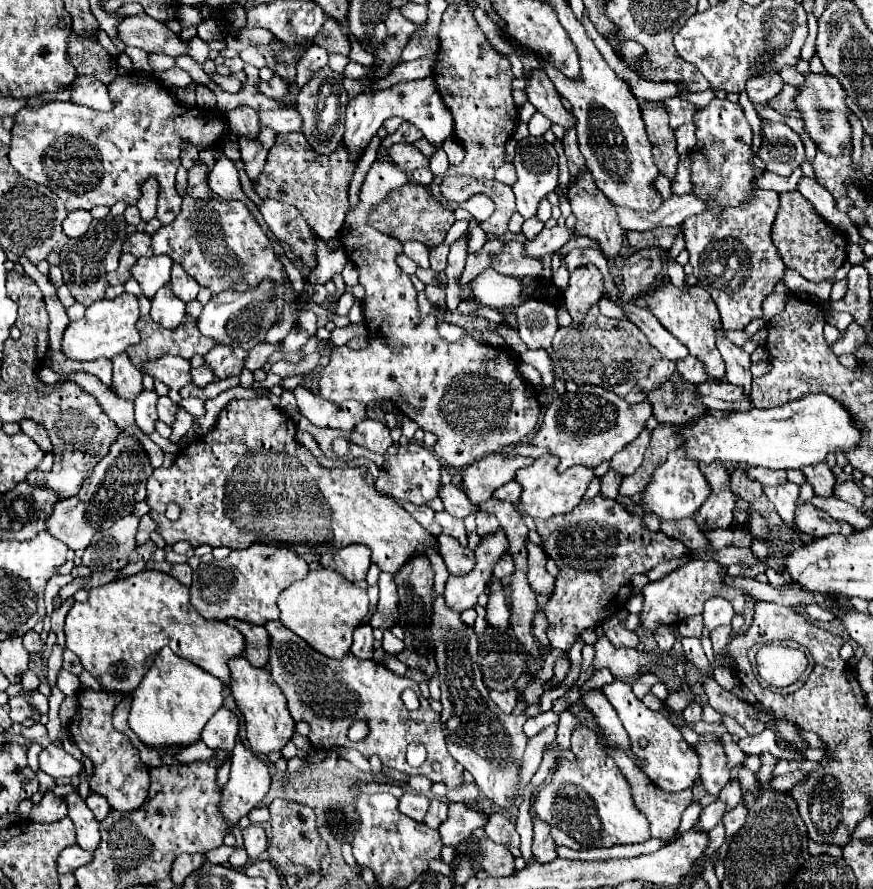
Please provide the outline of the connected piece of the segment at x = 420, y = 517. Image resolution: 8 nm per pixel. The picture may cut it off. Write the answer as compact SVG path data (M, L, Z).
M405 503L403 505L431 535L439 535L441 533L441 525L437 525L437 521L433 519L433 511L427 505L413 505L413 503Z

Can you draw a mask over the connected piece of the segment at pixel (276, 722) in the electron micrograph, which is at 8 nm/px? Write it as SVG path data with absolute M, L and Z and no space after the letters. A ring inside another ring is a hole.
M233 657L229 659L229 669L231 669L231 683L229 691L235 697L235 703L239 711L245 717L245 727L247 727L247 739L249 745L255 753L271 753L271 751L281 751L283 745L293 737L295 731L295 721L289 715L285 695L281 693L279 685L273 681L271 673L265 667L253 667L245 657Z

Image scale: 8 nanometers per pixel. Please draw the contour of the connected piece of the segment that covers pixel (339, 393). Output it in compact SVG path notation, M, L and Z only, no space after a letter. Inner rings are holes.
M377 159L377 161L371 165L371 169L369 169L369 173L367 173L367 177L365 177L365 181L363 181L363 185L361 185L357 207L351 209L351 211L347 211L347 215L345 215L345 223L343 223L343 227L341 227L339 241L341 241L341 245L343 245L343 249L345 249L345 255L349 257L349 261L351 261L351 263L357 267L357 271L359 271L359 283L365 287L365 319L367 319L367 329L369 329L371 347L355 351L355 349L351 349L347 345L337 346L337 349L333 351L333 355L331 355L329 365L327 365L325 369L321 369L319 395L321 395L323 399L327 399L327 401L333 401L333 403L341 403L341 401L347 401L347 399L355 399L355 401L361 401L361 403L365 403L365 405L367 405L369 401L375 401L375 399L389 399L389 401L393 401L393 403L401 409L401 413L407 415L409 419L413 419L423 431L431 431L431 433L437 435L437 443L435 443L433 449L435 449L435 455L437 455L445 465L455 467L455 469L463 469L463 467L471 465L473 461L479 461L479 459L481 459L483 455L487 455L487 453L499 451L499 449L509 447L509 445L523 443L523 441L533 433L533 429L537 427L539 413L541 413L541 405L539 405L539 401L537 401L537 395L535 395L533 387L517 377L517 357L515 357L515 353L513 353L511 349L507 349L507 347L495 349L495 347L491 347L491 345L485 345L485 343L475 341L471 335L465 335L463 339L459 339L459 341L455 341L455 343L447 343L447 341L443 341L443 339L439 337L439 333L437 333L437 329L435 329L435 315L433 315L433 313L429 313L429 317L419 319L417 291L415 291L415 287L413 287L413 283L411 283L411 277L409 277L407 273L403 273L403 271L399 269L397 261L395 261L397 255L403 253L403 243L401 243L399 239L391 237L391 235L385 235L385 233L381 233L381 231L369 227L369 223L367 223L367 213L369 213L371 205L379 203L389 191L393 191L393 189L405 185L407 181L409 181L407 173L401 171L401 169L397 169L397 165L393 165L391 161L379 161L379 159Z

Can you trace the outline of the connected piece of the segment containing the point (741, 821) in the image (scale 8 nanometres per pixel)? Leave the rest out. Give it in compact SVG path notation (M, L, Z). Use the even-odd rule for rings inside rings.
M737 805L737 807L735 807L735 809L731 809L729 813L725 813L723 823L725 823L725 833L727 833L727 837L735 835L735 833L737 833L737 829L741 829L741 827L745 825L747 815L749 815L749 813L747 813L745 805Z

